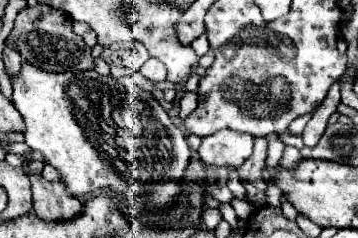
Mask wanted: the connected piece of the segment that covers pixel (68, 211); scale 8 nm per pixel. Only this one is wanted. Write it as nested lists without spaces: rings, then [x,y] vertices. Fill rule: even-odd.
[[[30,152],[22,154],[22,168],[32,182],[32,208],[44,220],[62,220],[80,214],[82,202],[68,194],[62,180],[50,182],[40,172],[30,170]]]

